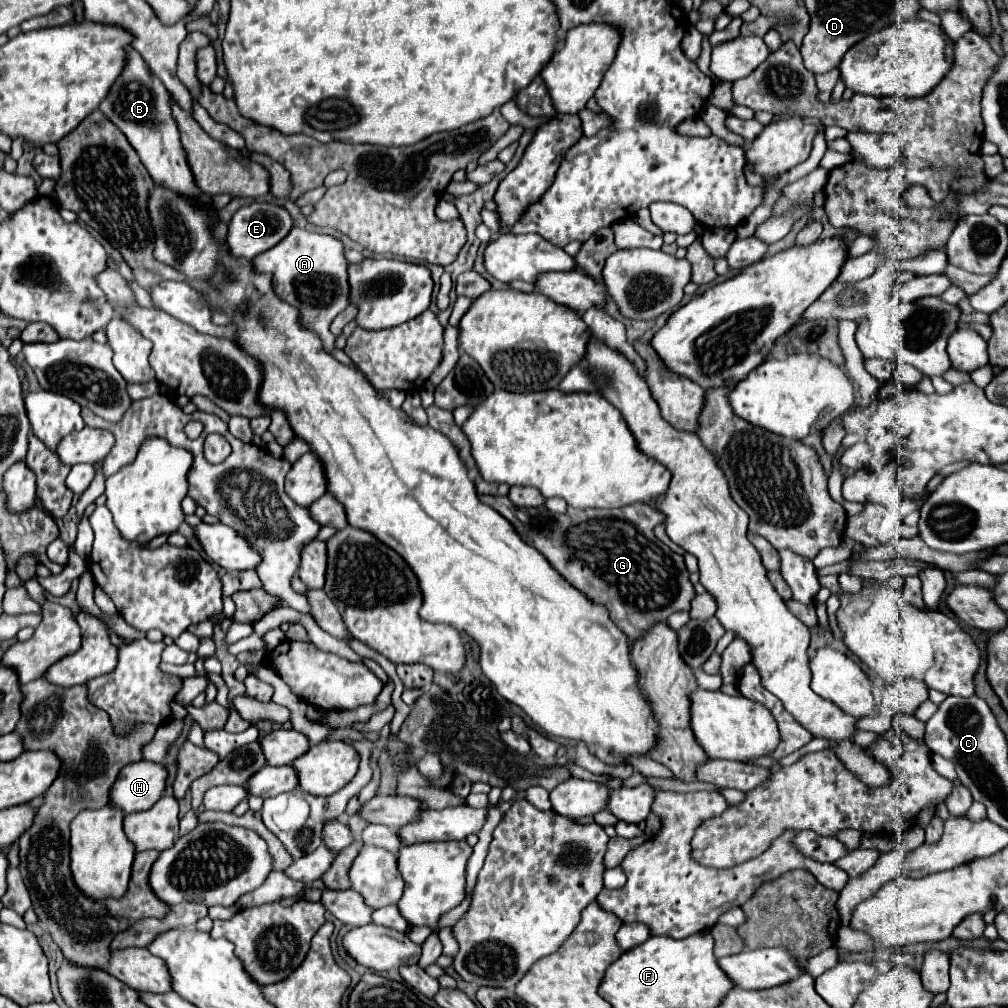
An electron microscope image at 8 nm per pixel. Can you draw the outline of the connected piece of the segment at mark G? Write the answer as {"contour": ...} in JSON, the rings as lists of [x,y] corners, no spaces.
{"contour":[[[481,496],[481,502],[497,510],[511,524],[513,516],[517,516],[523,524],[523,540],[533,544],[567,582],[593,602],[605,604],[611,620],[629,636],[629,642],[637,640],[655,622],[667,620],[673,612],[689,610],[695,588],[689,582],[683,556],[675,554],[653,532],[665,520],[655,508],[629,504],[611,510],[567,508],[567,512],[555,514],[543,506],[517,508],[507,496]]]}

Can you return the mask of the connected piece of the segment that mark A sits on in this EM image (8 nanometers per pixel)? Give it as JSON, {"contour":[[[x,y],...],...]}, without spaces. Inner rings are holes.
{"contour":[[[293,228],[283,242],[271,250],[253,258],[257,274],[273,276],[273,292],[287,304],[299,310],[299,322],[303,328],[317,332],[325,350],[339,362],[353,366],[349,356],[335,346],[335,336],[329,332],[331,320],[349,306],[349,284],[347,284],[347,260],[343,256],[343,244],[329,234],[317,234],[303,228]]]}

